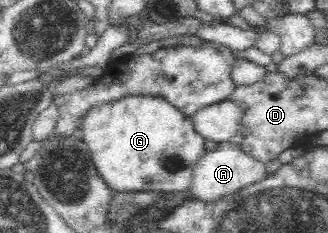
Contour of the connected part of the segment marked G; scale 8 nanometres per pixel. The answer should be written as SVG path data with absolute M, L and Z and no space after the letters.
M132 95L92 105L80 120L78 128L82 140L92 153L98 173L111 190L162 189L174 192L189 188L196 161L206 154L204 137L196 132L192 116L184 114L176 105L159 96Z

